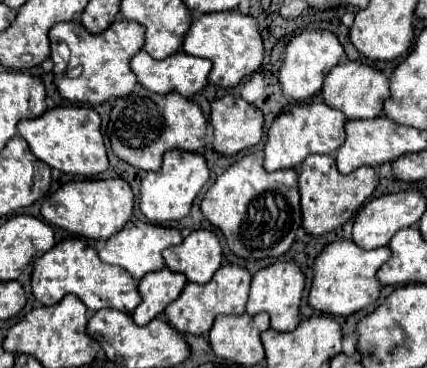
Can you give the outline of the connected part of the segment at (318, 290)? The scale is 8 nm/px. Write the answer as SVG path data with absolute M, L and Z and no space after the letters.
M350 239L330 243L314 263L314 281L310 289L310 305L318 311L348 317L364 307L372 305L380 297L380 281L376 279L376 271L388 261L390 247L380 247L366 251L352 243Z

